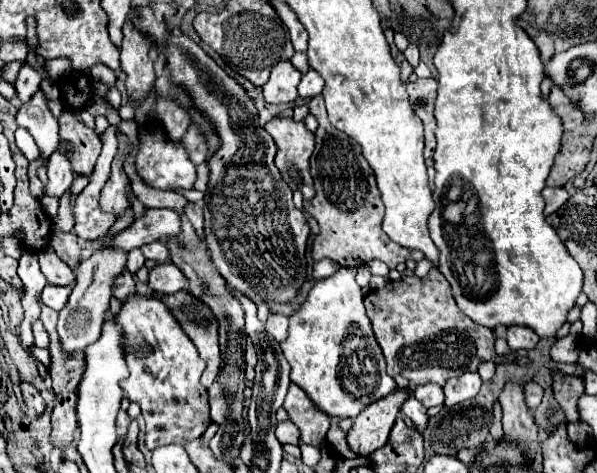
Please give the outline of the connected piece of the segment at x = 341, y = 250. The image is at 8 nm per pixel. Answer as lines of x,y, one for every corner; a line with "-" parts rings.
322,95
312,97
308,107
310,113
318,119
316,149
310,157
316,195
314,199
304,199
304,211
308,211
320,227
318,235
312,241
312,259
332,259
342,267
360,267
378,259
384,261
390,269
396,269
398,263
404,263
408,259
422,261
424,255
420,251
400,247
398,243
392,243
388,235
384,235
384,203
376,187
374,171
358,151
360,145
330,125

